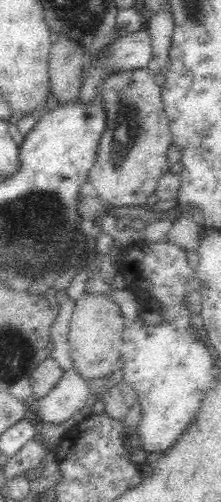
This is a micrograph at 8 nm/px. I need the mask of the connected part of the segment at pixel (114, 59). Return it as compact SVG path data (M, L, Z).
M145 29L116 36L104 47L89 53L88 63L80 73L78 93L82 97L94 97L108 76L145 69L148 59L150 42Z

